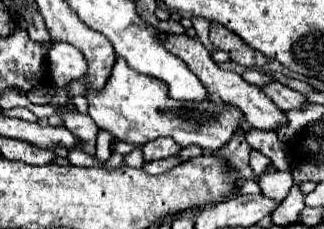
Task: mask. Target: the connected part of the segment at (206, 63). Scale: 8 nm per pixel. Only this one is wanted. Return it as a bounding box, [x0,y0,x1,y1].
[163,33,289,131]

